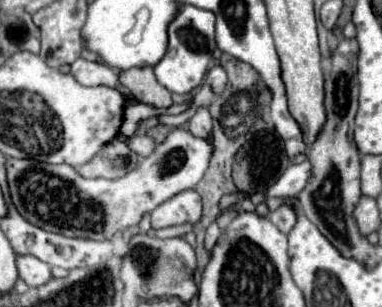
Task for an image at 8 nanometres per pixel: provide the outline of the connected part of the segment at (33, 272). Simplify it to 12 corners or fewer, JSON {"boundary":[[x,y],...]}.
{"boundary":[[19,255],[19,277],[41,287],[53,277],[51,267],[31,255]]}

